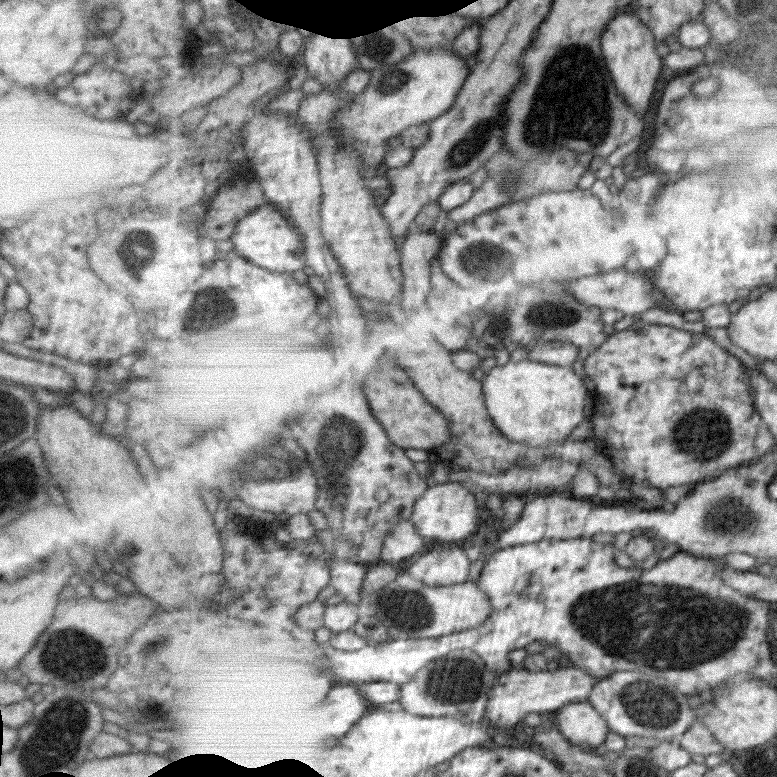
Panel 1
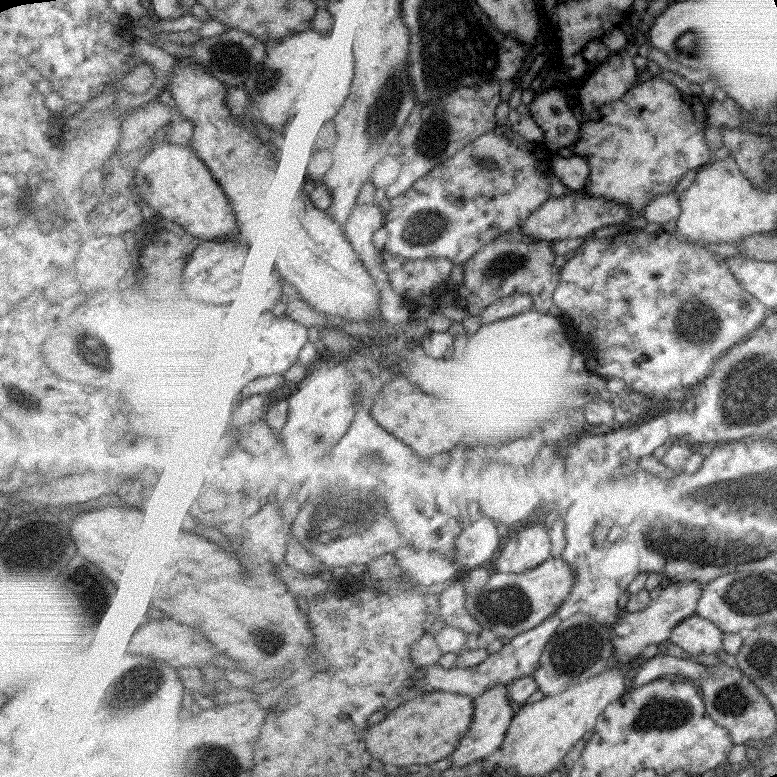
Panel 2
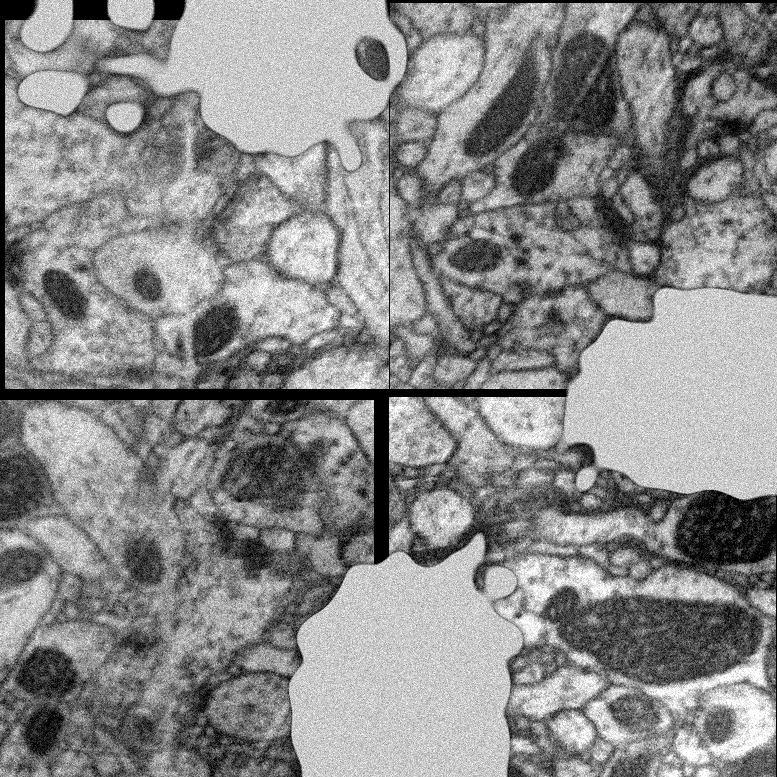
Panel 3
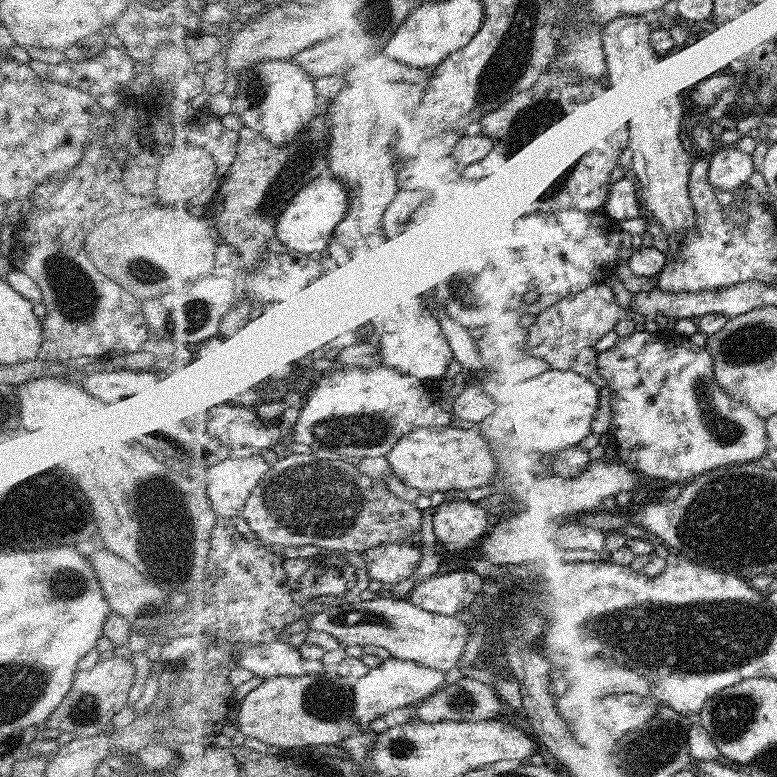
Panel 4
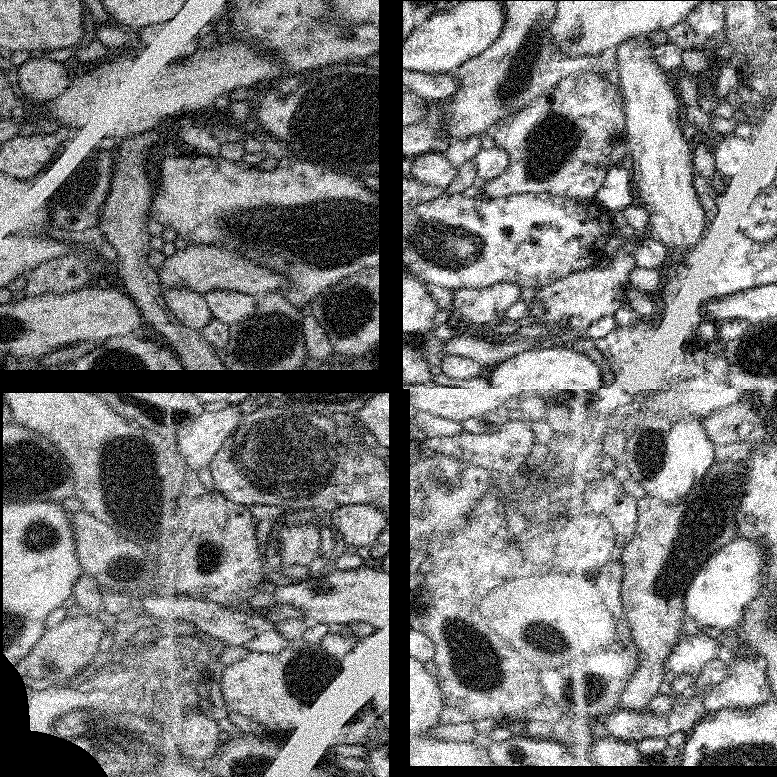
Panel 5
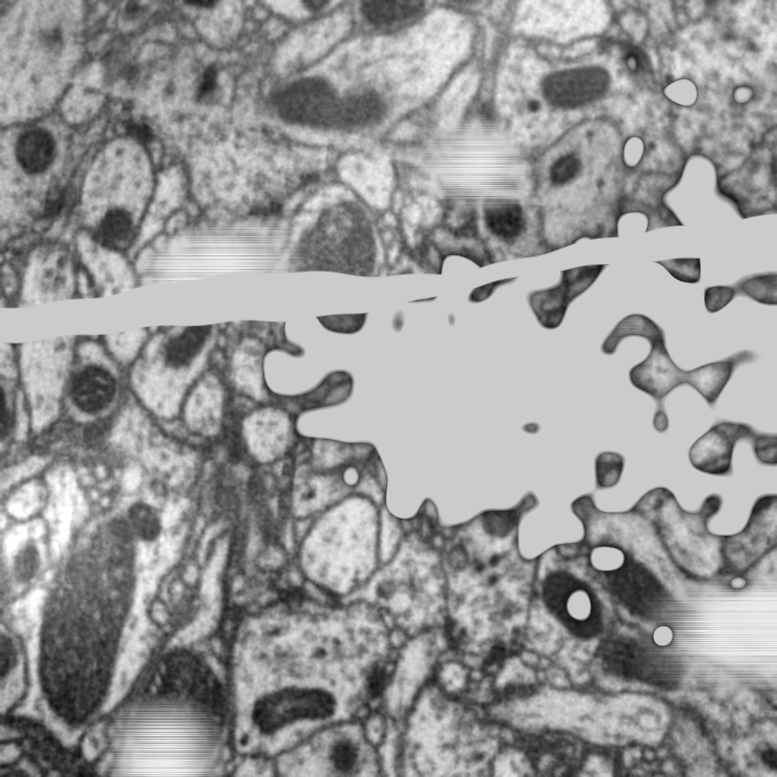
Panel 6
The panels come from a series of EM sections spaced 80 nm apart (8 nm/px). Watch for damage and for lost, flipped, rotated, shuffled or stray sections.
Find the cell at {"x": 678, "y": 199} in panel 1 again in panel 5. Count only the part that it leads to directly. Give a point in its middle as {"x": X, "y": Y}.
{"x": 736, "y": 156}

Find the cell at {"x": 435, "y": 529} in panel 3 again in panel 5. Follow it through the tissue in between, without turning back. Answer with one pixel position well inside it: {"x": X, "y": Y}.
{"x": 41, "y": 80}

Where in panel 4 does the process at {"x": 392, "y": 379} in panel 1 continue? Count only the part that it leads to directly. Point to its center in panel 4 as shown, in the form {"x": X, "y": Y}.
{"x": 440, "y": 458}

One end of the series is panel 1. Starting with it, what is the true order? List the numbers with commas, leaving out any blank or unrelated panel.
1, 2, 3, 6, 4, 5

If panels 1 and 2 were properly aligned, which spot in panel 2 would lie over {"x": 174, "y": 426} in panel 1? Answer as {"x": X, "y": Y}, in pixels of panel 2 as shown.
{"x": 240, "y": 503}

